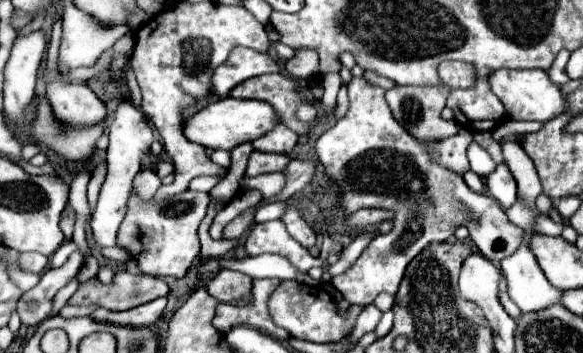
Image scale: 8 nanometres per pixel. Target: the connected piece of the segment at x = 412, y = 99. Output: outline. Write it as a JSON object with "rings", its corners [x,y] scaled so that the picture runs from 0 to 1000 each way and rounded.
{"rings":[[[678,244],[671,255],[664,255],[660,283],[674,317],[674,334],[715,397],[763,397],[777,380],[784,380],[787,351],[777,351],[774,340],[760,340],[756,334],[756,312],[763,306],[763,283],[767,283],[767,261],[753,255],[753,249],[688,249]]]}

